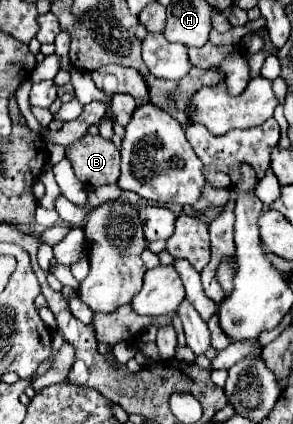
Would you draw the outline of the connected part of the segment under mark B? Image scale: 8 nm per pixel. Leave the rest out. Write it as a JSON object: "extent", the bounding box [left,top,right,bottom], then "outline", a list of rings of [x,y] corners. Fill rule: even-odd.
{"extent":[66,134,120,188],"outline":[[[86,134],[76,144],[68,144],[66,158],[72,164],[76,178],[86,188],[112,184],[120,178],[120,152],[112,140],[106,140],[100,134]]]}

